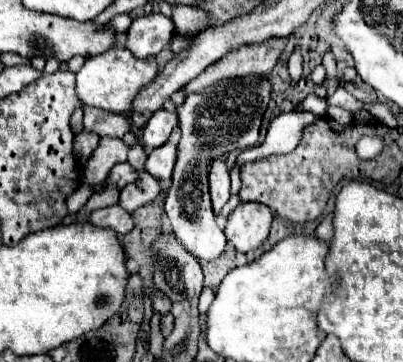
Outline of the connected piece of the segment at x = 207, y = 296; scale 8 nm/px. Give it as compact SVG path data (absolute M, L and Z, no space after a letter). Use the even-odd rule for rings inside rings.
M204 287L200 297L199 297L199 304L198 304L198 311L200 314L200 319L205 319L206 313L215 297L214 292L211 288Z

